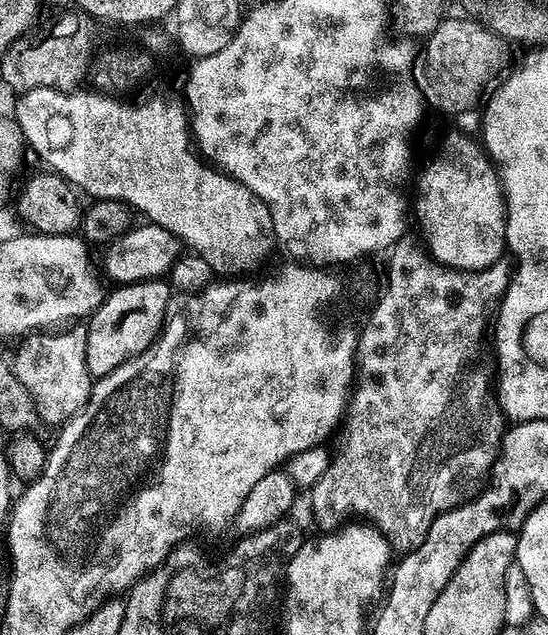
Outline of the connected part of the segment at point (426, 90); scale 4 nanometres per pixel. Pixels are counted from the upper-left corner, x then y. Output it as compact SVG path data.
M444 17L425 40L424 55L418 56L412 64L412 78L423 102L446 115L468 112L481 100L482 87L500 59L497 44L493 33L480 21Z

